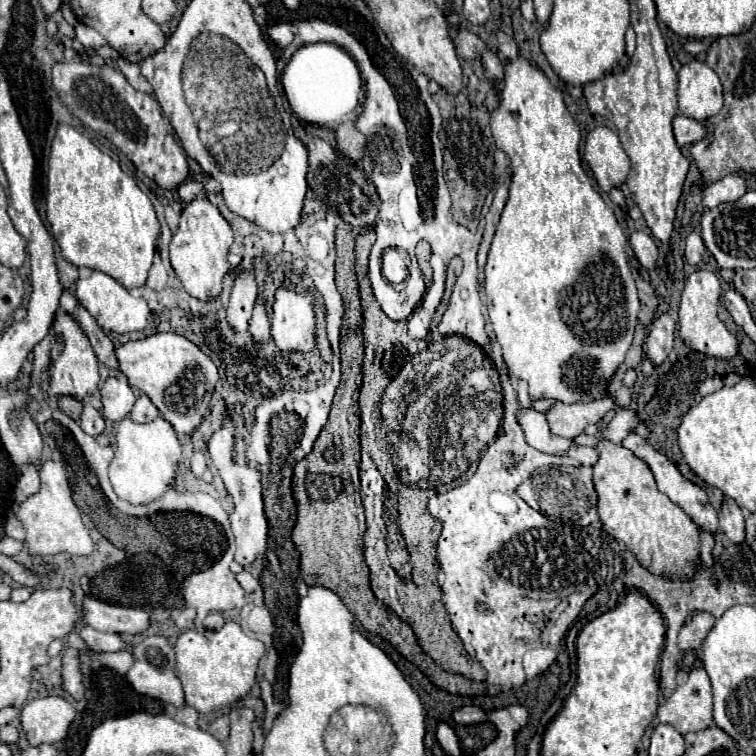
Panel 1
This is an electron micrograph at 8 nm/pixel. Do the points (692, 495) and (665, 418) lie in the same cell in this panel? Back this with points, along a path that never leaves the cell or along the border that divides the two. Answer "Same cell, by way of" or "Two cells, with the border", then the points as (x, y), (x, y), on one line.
Two cells, with the border (646, 438), (658, 452), (664, 454), (670, 462), (673, 462), (674, 466), (688, 480), (695, 482), (704, 489)

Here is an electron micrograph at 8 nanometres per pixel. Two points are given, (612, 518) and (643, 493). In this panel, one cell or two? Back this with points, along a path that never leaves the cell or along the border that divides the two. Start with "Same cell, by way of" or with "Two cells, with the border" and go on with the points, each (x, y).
Same cell, by way of (630, 506)

